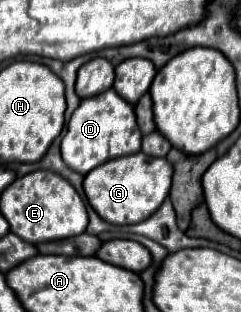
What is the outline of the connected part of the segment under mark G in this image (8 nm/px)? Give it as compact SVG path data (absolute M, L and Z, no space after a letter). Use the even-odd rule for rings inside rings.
M142 151L118 159L110 159L84 177L84 193L92 209L108 223L128 225L150 217L168 197L172 181L172 165L164 157L148 157Z

